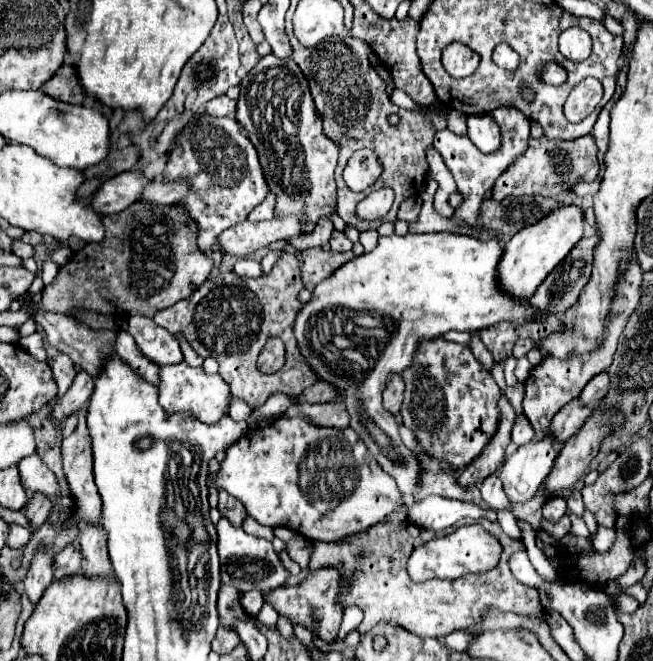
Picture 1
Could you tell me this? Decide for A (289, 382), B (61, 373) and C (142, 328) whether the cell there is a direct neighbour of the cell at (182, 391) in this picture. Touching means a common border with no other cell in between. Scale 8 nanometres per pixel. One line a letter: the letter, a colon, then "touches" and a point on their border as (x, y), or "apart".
A: touches (226, 383)
B: apart
C: touches (171, 364)

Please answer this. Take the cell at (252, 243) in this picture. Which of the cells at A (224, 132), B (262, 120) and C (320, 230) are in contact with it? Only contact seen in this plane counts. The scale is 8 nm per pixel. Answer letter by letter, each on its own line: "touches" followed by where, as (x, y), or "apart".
A: touches (227, 229)
B: touches (289, 214)
C: touches (295, 236)

